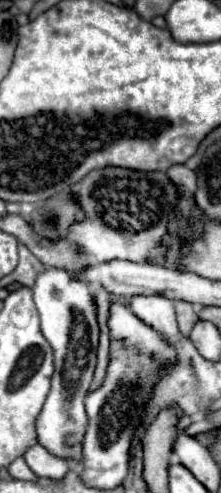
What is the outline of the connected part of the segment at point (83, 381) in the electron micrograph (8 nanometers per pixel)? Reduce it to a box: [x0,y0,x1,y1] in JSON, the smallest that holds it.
[32,269,100,459]

